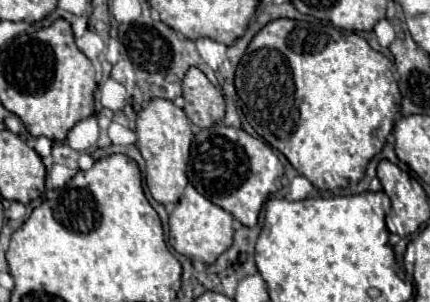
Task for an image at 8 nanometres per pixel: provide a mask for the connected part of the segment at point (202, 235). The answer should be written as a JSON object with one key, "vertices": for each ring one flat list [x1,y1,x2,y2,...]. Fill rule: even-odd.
{"vertices":[[192,185,186,187,184,195,176,203,174,211,170,213,170,233,168,243,190,261,202,261,204,265,216,263,216,259,232,245,234,239,234,227,232,227,232,215,224,211,222,207,214,205,206,197,202,197]]}

